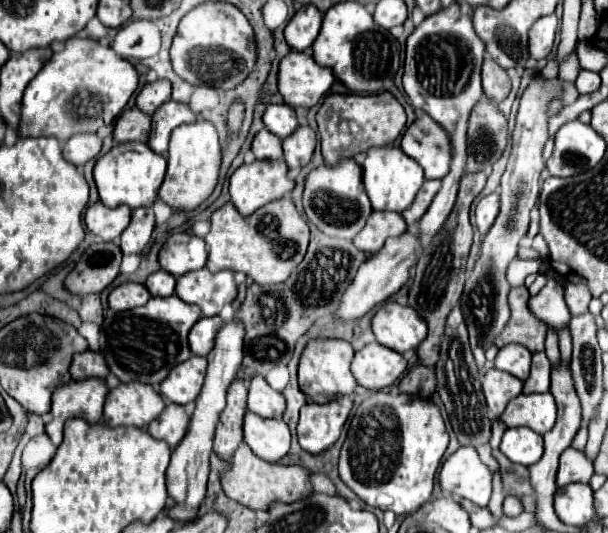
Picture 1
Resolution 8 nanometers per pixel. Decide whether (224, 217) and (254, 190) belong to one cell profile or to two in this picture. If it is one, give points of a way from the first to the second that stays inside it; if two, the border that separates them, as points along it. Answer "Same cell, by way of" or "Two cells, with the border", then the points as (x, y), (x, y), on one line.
Two cells, with the border (231, 202), (240, 212), (240, 215), (249, 217), (260, 207), (276, 199), (281, 199), (287, 194), (291, 195)

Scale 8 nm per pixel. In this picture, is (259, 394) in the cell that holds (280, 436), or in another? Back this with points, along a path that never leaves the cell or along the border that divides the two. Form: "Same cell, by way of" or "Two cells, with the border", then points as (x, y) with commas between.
Two cells, with the border (247, 411), (251, 411), (252, 413), (255, 413), (257, 416), (263, 418), (282, 420)

